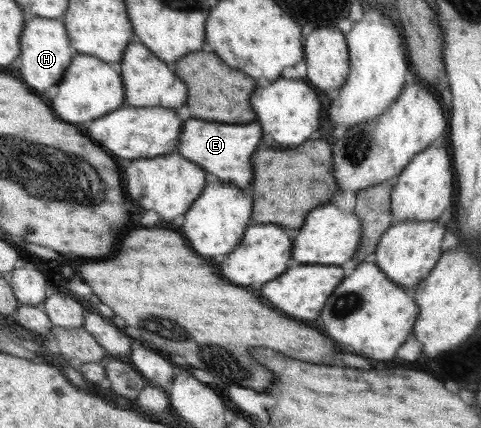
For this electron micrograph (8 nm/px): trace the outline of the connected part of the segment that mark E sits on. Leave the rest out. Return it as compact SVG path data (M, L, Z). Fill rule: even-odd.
M188 119L188 127L184 127L184 143L179 143L176 151L180 155L192 159L208 176L215 176L224 183L232 183L236 187L250 192L252 183L252 163L250 157L262 145L262 131L258 123L250 125L228 125L228 123L214 123L202 119Z

